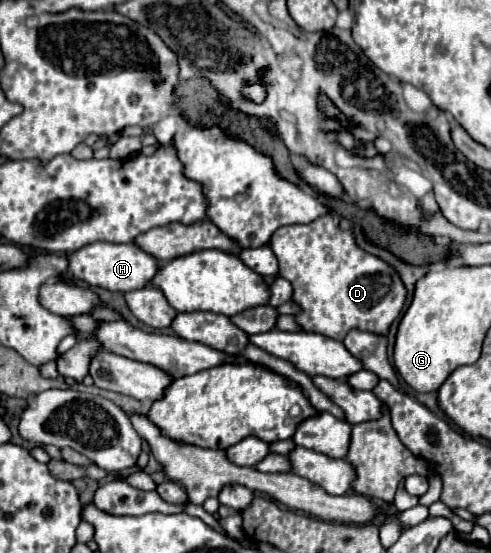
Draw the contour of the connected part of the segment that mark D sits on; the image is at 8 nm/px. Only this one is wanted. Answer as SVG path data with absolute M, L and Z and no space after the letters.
M323 215L321 219L309 223L309 225L287 225L279 227L273 233L273 239L269 241L269 247L273 249L277 261L279 261L279 275L291 281L293 285L293 301L301 307L301 311L295 315L297 323L305 331L321 333L331 339L341 341L347 331L361 327L363 331L371 333L387 333L387 327L399 317L405 299L407 299L407 289L399 277L399 273L385 263L383 259L363 251L355 243L355 235L349 229L341 229L335 221L333 215Z

